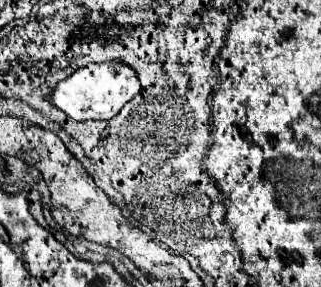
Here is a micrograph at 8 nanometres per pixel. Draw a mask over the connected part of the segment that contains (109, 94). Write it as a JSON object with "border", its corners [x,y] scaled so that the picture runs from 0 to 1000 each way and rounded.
{"border":[[[280,220],[268,233],[237,240],[218,268],[187,282],[143,338],[150,352],[199,387],[231,422],[274,422],[274,415],[349,415],[374,394],[386,359],[399,359],[417,331],[430,331],[442,303],[430,296],[430,268],[411,233],[386,220]]]}

